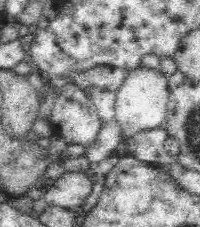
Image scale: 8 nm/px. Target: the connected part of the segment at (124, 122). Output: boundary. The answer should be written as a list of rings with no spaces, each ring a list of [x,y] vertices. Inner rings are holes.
[[[139,66],[130,70],[130,75],[125,79],[122,87],[116,92],[116,104],[114,120],[120,129],[120,138],[117,144],[117,153],[128,155],[130,145],[127,139],[141,131],[159,127],[167,117],[169,100],[168,81],[165,75],[157,74],[157,71]]]

